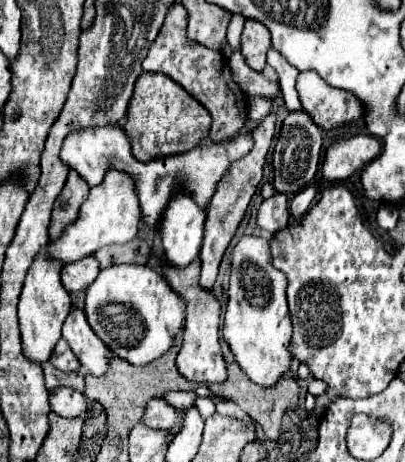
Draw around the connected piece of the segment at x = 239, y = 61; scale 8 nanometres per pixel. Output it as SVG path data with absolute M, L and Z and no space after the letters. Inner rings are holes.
M232 51L228 65L232 69L232 77L234 81L242 87L242 89L256 89L254 95L262 95L262 97L276 97L278 93L278 83L270 83L262 73L250 69L244 61L244 55L240 51Z

